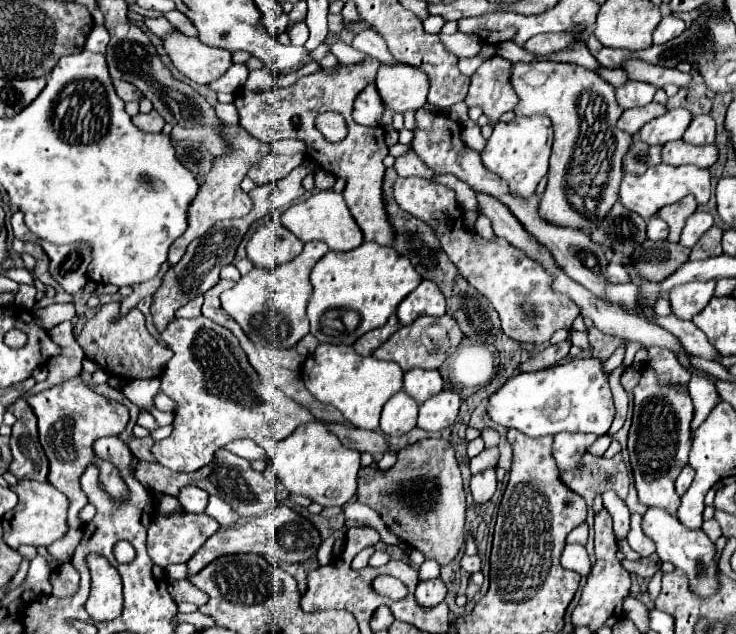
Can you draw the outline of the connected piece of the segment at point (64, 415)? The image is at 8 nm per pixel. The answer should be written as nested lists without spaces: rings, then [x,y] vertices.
[[[80,377],[70,379],[38,395],[32,395],[28,397],[28,403],[38,417],[38,433],[44,437],[44,451],[50,465],[48,483],[52,483],[58,491],[62,491],[70,501],[70,507],[68,507],[70,531],[64,539],[58,539],[56,543],[48,545],[48,555],[52,557],[52,561],[48,561],[48,567],[58,569],[62,563],[72,559],[72,553],[76,545],[80,543],[82,523],[78,519],[78,511],[88,503],[88,499],[84,491],[80,491],[78,479],[84,473],[84,467],[94,461],[92,443],[106,435],[120,435],[128,423],[128,409],[120,403],[114,403],[114,401],[110,403],[108,399],[100,397],[98,393],[88,389]]]

